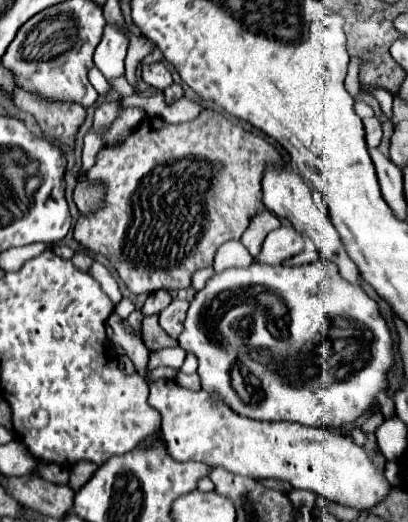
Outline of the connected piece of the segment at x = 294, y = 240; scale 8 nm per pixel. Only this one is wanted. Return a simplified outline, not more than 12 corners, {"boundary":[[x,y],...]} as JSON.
{"boundary":[[292,226],[272,230],[258,254],[260,264],[280,264],[304,250]]}

